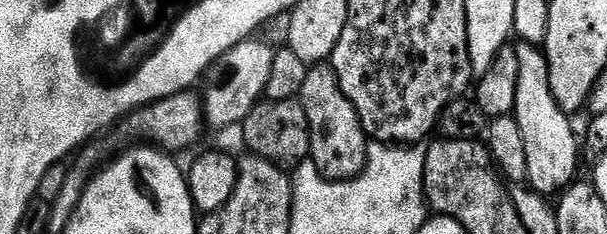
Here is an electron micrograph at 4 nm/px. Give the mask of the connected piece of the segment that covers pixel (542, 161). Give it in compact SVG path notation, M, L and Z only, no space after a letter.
M519 44L516 48L518 55L518 88L515 100L515 111L512 116L521 128L522 139L525 140L527 163L527 184L529 188L547 197L554 197L575 180L576 167L580 164L580 143L570 123L571 118L558 107L553 92L550 89L550 75L548 60L545 59L543 50L533 45Z

